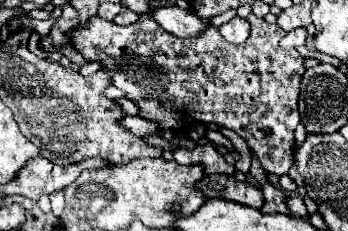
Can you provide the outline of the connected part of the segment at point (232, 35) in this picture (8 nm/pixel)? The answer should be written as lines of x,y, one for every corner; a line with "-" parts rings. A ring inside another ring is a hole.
236,16
236,18
232,18
230,22
222,24
218,30
220,30
220,34
222,34
228,42
240,44
240,42
244,42
244,40
248,38
248,34
250,34
250,24
248,24
248,20

